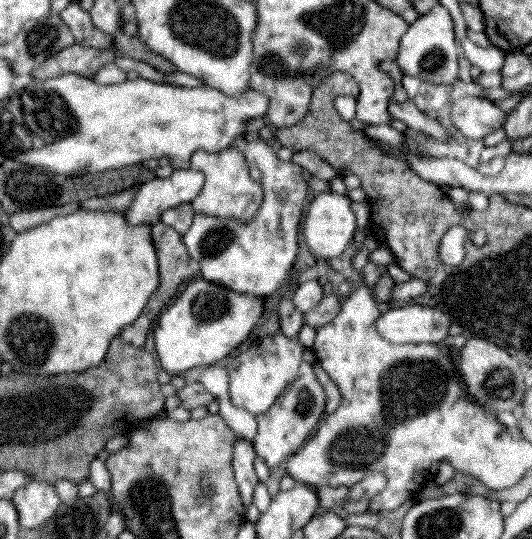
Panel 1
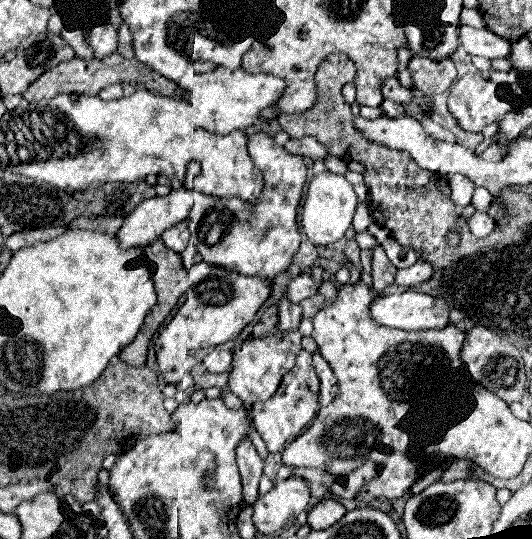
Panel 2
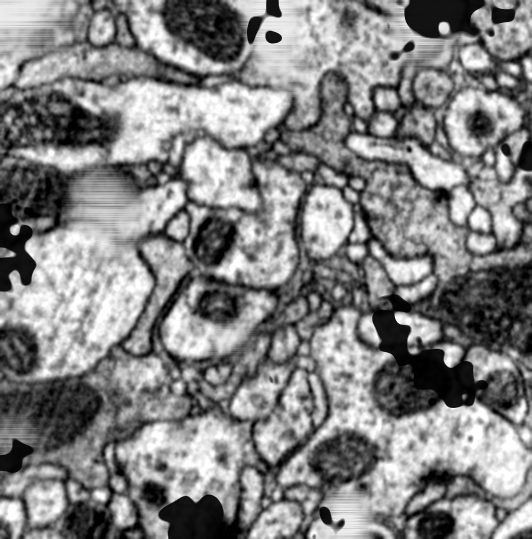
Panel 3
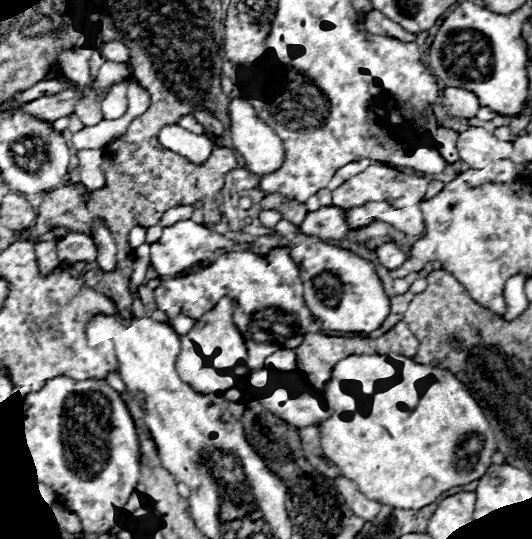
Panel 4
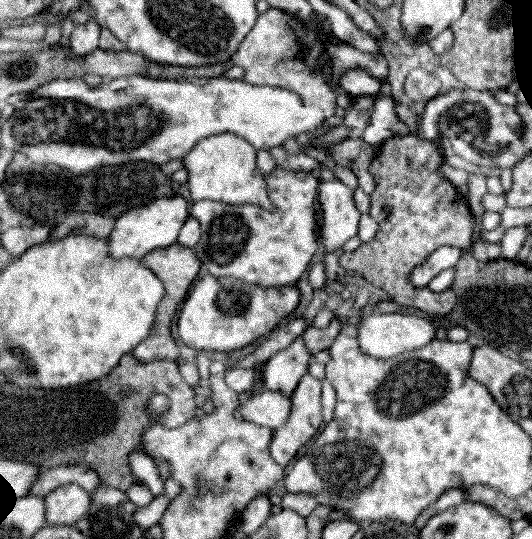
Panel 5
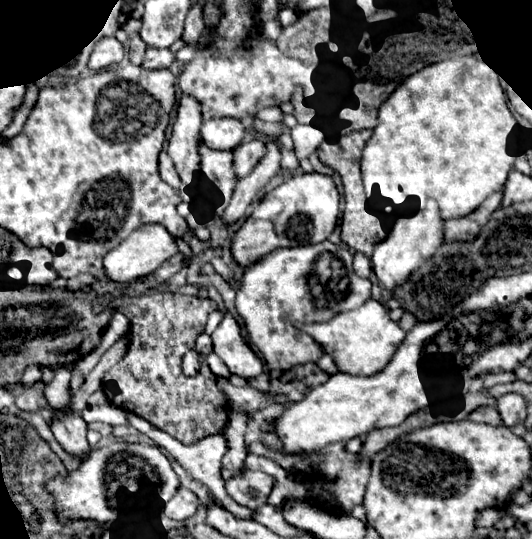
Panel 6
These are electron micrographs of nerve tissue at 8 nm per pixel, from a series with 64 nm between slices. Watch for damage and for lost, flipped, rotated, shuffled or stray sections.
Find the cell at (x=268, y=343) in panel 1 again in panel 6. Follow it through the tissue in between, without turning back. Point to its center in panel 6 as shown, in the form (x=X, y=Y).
(x=221, y=132)

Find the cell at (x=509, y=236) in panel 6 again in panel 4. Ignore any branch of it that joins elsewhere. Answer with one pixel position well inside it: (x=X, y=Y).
(x=321, y=518)

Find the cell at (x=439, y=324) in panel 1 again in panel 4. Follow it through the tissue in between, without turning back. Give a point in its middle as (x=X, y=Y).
(x=262, y=150)

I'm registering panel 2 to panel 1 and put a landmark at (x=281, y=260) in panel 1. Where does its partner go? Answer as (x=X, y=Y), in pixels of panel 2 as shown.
(x=282, y=245)

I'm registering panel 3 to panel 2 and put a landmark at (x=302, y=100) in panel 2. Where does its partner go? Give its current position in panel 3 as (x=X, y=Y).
(x=301, y=115)

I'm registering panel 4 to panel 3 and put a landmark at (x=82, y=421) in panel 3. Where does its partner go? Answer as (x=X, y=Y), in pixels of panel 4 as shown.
(x=496, y=357)

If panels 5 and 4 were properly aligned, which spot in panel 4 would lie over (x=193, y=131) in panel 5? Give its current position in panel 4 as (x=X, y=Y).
(x=192, y=405)

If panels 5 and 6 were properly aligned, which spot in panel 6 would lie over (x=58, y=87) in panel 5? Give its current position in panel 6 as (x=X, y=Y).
(x=517, y=358)

